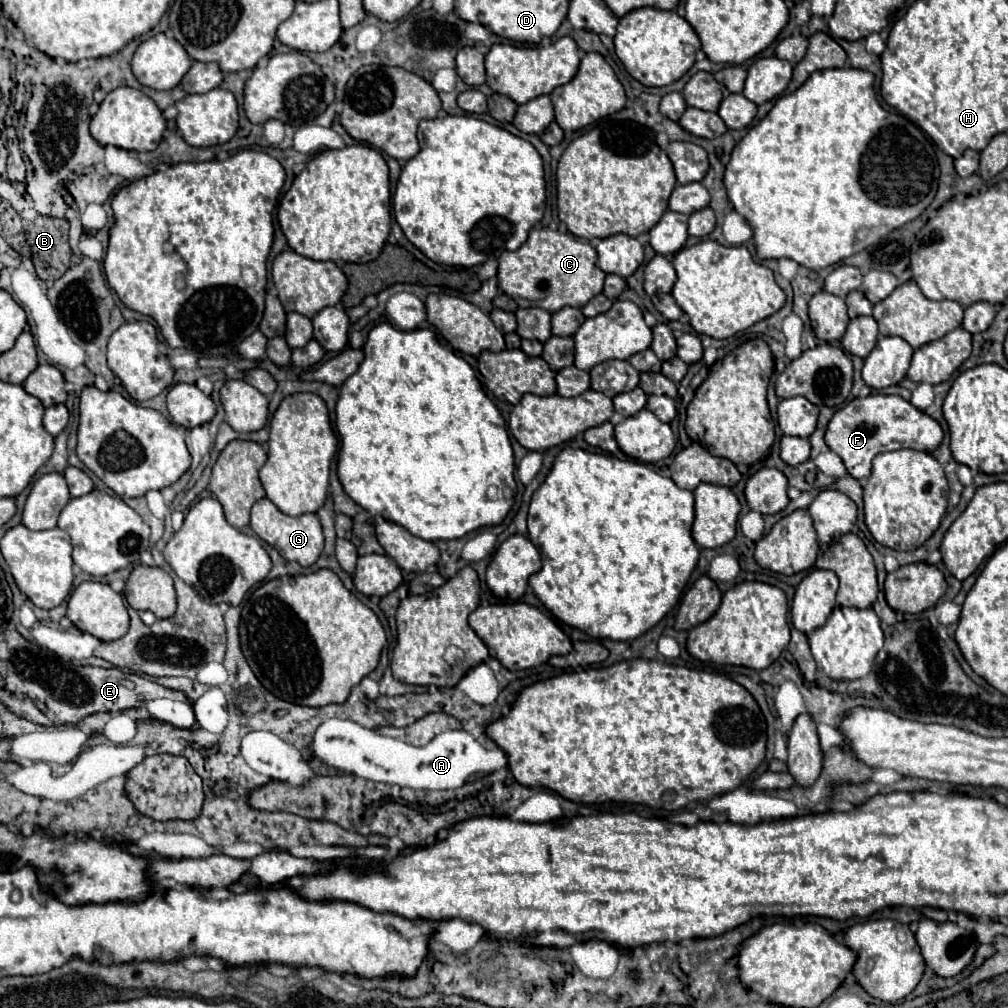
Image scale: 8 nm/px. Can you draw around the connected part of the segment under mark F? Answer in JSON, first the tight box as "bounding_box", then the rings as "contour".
{"bounding_box":[825,394,943,480],"contour":[[[871,394],[867,398],[855,398],[847,406],[843,406],[835,416],[829,420],[825,442],[827,446],[845,460],[847,472],[861,480],[871,474],[871,460],[879,452],[899,450],[899,448],[913,448],[923,452],[933,452],[943,440],[941,426],[927,416],[925,412],[917,410],[911,402],[903,400],[901,396],[887,396],[887,394]]]}

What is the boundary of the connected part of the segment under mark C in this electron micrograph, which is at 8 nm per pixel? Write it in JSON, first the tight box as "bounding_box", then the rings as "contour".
{"bounding_box":[497,228,605,312],"contour":[[[533,228],[529,232],[527,242],[517,248],[515,252],[505,250],[499,256],[499,272],[497,272],[497,280],[499,280],[499,288],[511,296],[511,298],[523,298],[535,304],[529,306],[539,306],[547,312],[557,312],[565,306],[573,306],[573,308],[581,308],[585,306],[593,296],[601,294],[603,290],[603,280],[605,280],[605,272],[601,268],[597,268],[597,252],[591,244],[581,242],[579,238],[575,238],[573,234],[561,234],[557,230],[551,228]]]}

